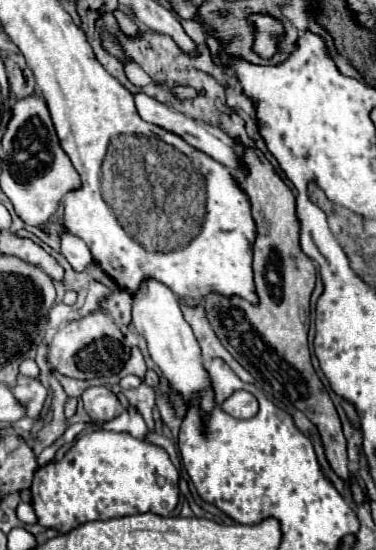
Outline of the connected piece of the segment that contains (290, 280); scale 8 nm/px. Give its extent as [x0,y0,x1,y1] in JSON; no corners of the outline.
[201,146,347,480]

